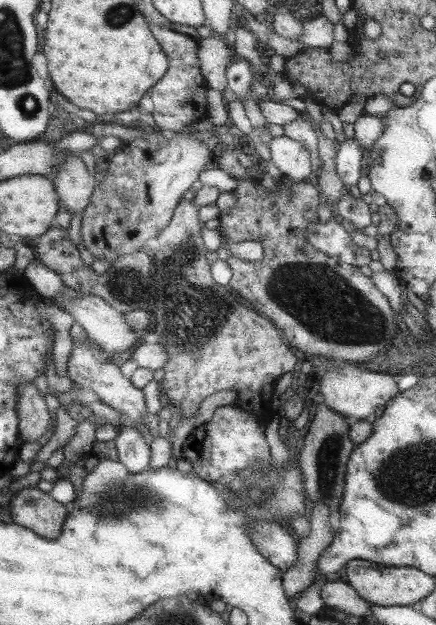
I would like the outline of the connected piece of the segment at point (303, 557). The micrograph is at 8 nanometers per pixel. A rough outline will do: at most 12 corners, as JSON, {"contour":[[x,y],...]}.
{"contour":[[314,503],[297,560],[282,573],[293,600],[315,581],[333,539],[326,506]]}

